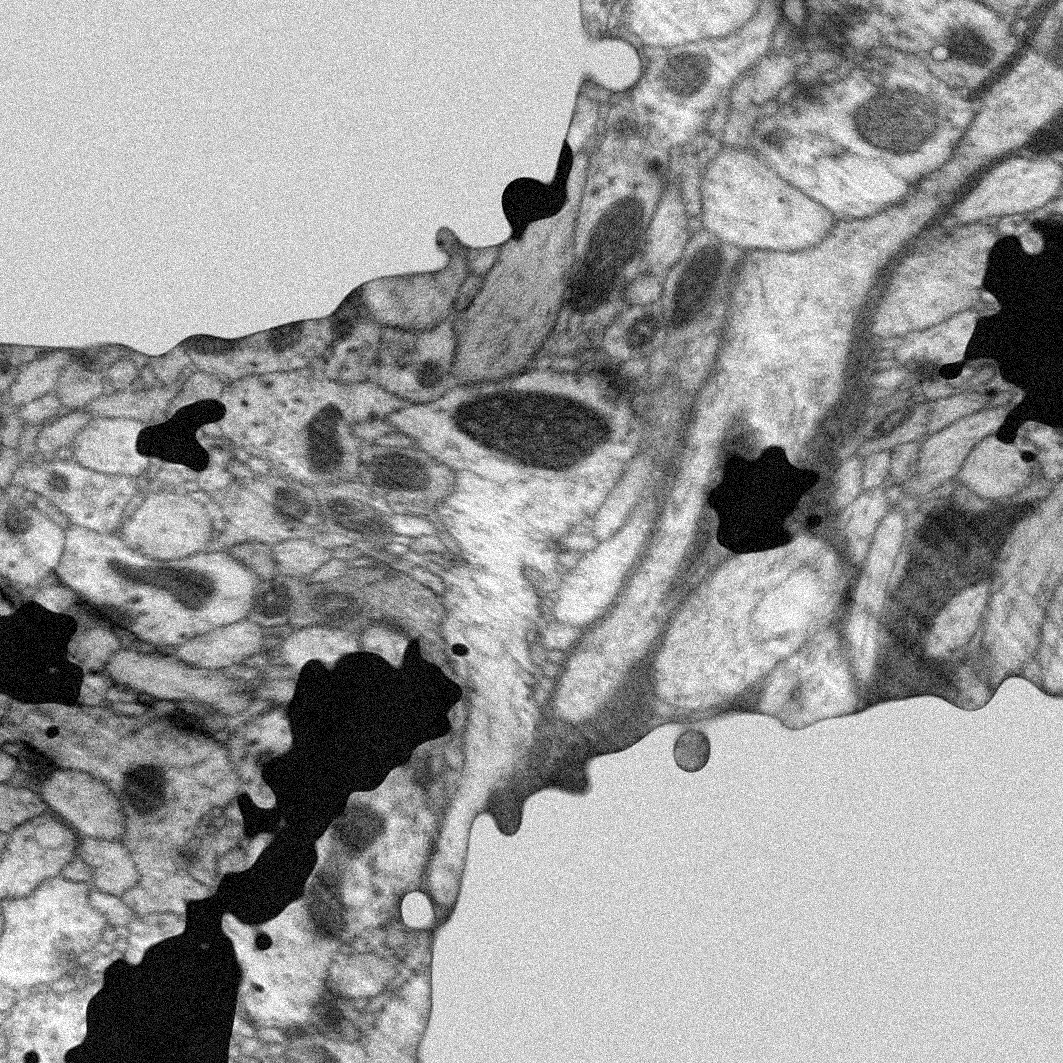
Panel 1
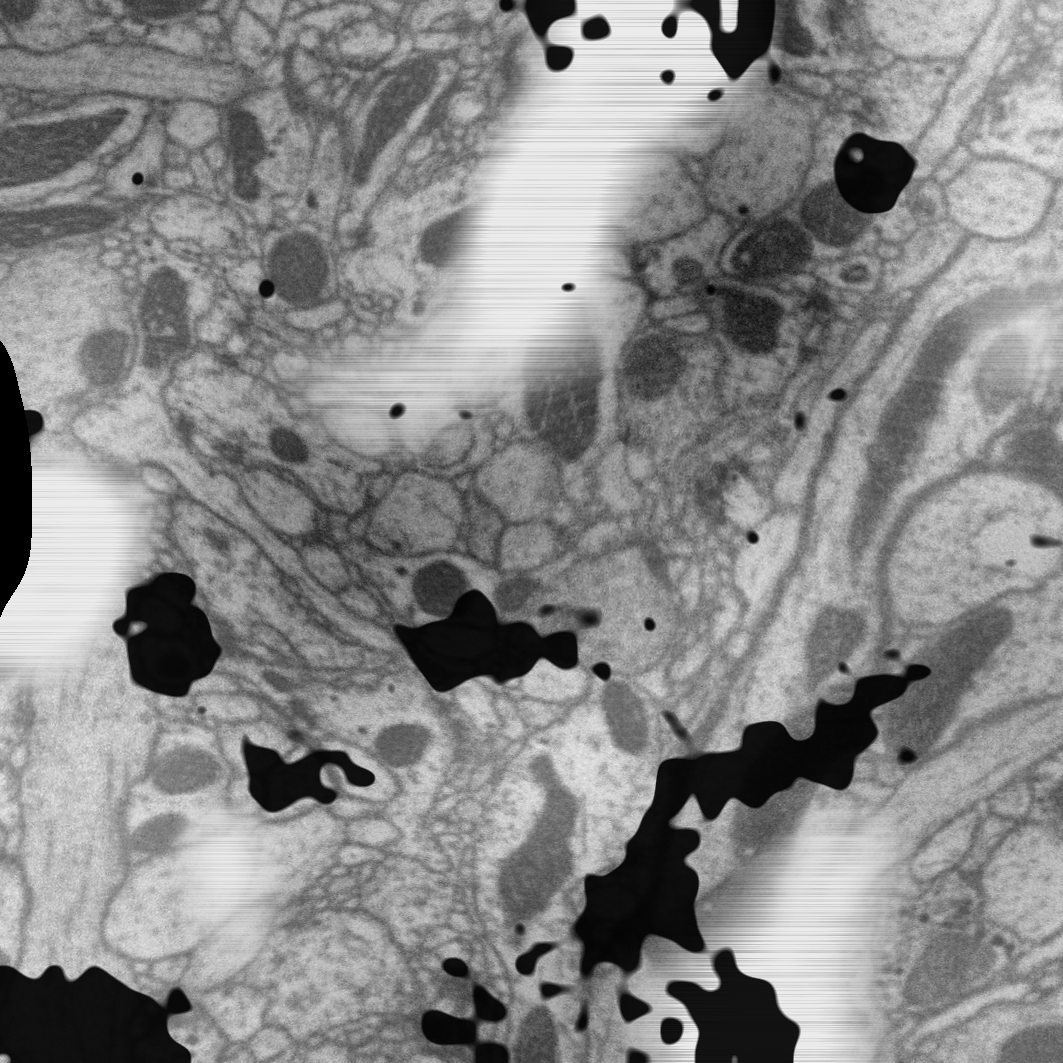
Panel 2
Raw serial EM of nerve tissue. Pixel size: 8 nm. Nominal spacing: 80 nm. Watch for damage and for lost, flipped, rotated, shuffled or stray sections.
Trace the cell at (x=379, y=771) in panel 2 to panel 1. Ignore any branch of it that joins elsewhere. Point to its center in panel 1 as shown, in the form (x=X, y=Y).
(x=74, y=796)

